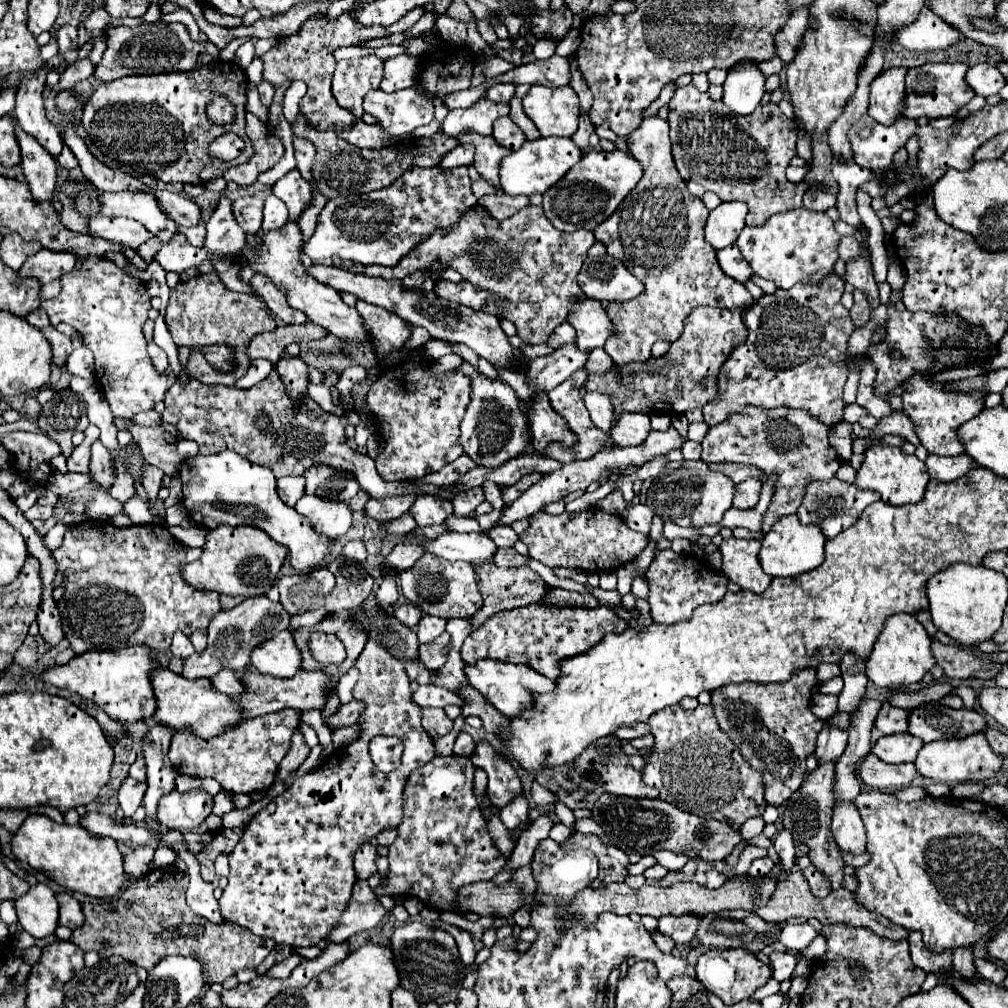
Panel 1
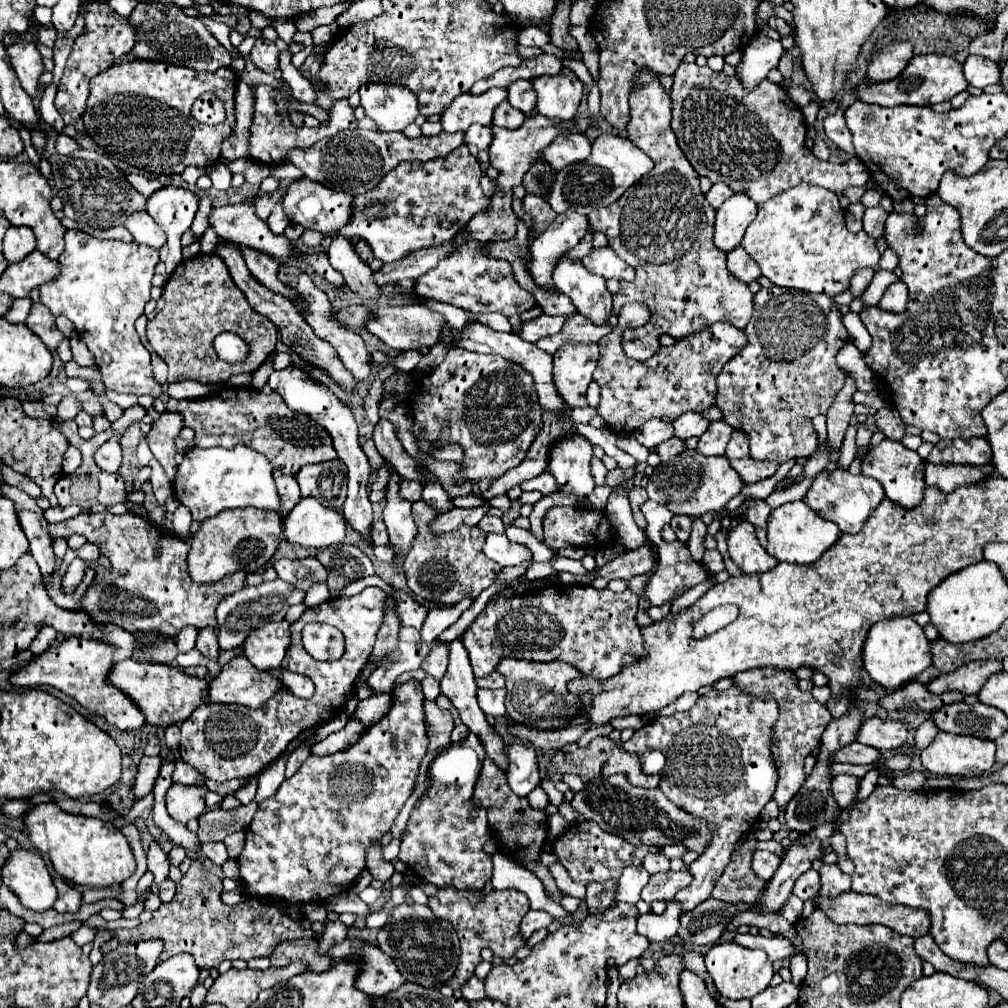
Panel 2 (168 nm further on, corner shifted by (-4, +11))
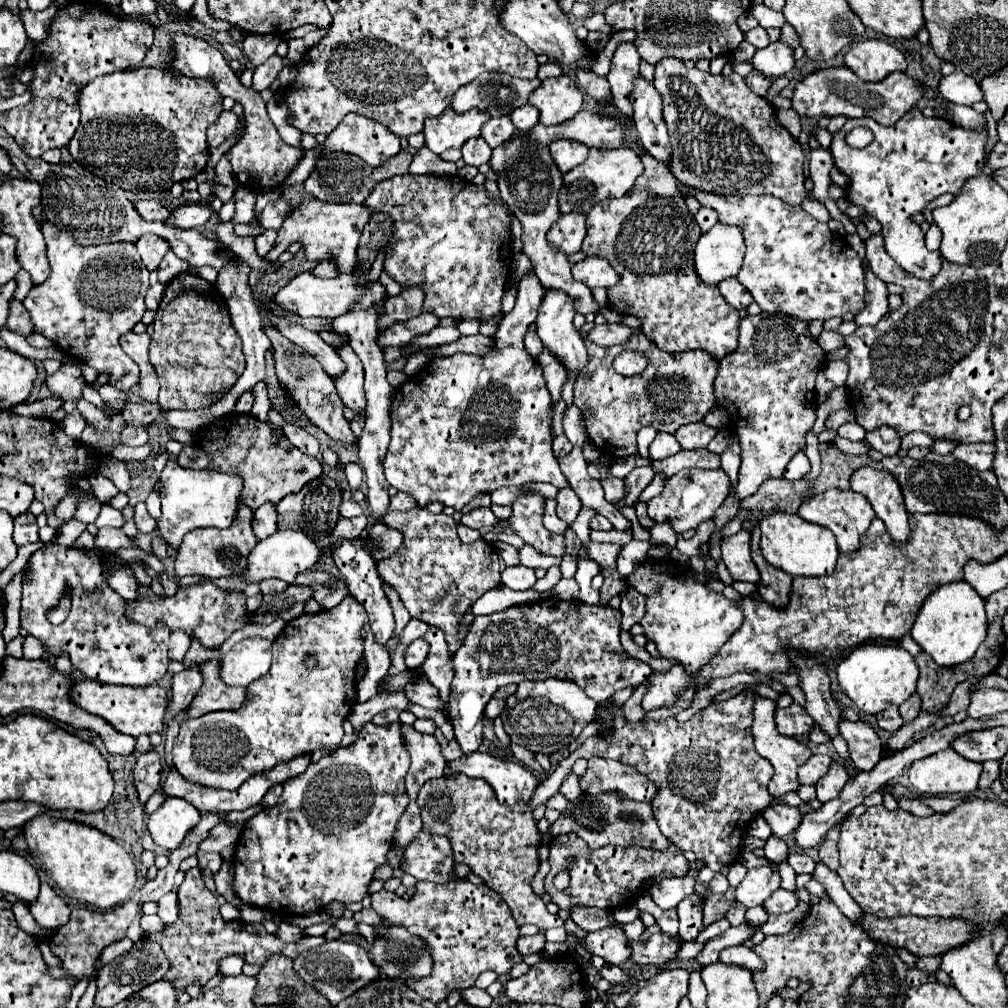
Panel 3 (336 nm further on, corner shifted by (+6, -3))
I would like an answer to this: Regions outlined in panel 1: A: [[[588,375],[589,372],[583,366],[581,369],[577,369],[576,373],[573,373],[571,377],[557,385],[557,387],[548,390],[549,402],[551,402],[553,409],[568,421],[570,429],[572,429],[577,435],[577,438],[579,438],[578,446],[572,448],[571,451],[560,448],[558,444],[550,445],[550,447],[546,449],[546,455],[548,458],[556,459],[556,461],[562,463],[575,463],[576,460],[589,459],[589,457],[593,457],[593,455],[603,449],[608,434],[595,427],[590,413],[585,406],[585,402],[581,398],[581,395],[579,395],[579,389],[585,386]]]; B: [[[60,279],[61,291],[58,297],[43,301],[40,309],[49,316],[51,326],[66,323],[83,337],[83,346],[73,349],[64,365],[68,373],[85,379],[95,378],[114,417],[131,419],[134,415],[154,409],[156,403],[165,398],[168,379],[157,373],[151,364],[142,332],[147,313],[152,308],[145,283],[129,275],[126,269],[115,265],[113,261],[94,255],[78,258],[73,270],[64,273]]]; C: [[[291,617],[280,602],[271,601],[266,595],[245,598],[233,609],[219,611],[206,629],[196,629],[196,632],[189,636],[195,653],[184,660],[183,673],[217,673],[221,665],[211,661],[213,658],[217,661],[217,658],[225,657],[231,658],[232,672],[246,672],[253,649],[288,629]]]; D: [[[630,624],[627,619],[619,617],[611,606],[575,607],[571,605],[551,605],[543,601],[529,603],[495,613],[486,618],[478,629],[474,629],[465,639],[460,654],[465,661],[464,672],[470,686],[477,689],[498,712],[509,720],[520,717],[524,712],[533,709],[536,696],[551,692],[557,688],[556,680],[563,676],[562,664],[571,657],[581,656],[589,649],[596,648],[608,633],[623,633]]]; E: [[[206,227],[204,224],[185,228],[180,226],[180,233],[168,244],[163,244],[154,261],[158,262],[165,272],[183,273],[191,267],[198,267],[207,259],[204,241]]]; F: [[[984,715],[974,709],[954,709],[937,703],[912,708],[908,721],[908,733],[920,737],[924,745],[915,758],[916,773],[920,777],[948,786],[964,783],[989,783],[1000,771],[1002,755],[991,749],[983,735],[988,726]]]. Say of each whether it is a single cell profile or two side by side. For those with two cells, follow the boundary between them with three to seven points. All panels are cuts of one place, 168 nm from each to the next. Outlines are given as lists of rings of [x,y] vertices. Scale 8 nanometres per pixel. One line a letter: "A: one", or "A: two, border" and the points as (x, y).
A: one
B: two, border (83, 346), (85, 345), (93, 355), (94, 377)
C: two, border (206, 629), (207, 643), (204, 650), (200, 653), (195, 653)
D: two, border (465, 664), (474, 664), (480, 659), (497, 659), (524, 663), (540, 674), (555, 680)
E: two, border (180, 231), (191, 244), (198, 247), (203, 246)
F: two, border (982, 735), (970, 735), (963, 739), (938, 739), (924, 743)

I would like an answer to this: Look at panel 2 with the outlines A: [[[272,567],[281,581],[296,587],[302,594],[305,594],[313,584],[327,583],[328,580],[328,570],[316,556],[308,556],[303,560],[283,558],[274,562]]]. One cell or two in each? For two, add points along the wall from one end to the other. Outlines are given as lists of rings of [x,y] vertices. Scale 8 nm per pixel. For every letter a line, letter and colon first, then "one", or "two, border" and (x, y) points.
A: one

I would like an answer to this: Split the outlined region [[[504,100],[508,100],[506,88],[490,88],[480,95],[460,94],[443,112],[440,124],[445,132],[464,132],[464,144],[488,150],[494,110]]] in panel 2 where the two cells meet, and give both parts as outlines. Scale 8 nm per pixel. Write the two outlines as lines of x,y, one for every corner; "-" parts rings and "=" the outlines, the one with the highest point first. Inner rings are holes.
490,88
480,95
460,94
443,112
440,124
443,130
449,133
465,133
476,123
481,126
492,126
494,110
504,100
508,100
506,88
=
476,123
464,133
464,144
475,145
479,150
488,150
490,142
492,142
492,126
481,126

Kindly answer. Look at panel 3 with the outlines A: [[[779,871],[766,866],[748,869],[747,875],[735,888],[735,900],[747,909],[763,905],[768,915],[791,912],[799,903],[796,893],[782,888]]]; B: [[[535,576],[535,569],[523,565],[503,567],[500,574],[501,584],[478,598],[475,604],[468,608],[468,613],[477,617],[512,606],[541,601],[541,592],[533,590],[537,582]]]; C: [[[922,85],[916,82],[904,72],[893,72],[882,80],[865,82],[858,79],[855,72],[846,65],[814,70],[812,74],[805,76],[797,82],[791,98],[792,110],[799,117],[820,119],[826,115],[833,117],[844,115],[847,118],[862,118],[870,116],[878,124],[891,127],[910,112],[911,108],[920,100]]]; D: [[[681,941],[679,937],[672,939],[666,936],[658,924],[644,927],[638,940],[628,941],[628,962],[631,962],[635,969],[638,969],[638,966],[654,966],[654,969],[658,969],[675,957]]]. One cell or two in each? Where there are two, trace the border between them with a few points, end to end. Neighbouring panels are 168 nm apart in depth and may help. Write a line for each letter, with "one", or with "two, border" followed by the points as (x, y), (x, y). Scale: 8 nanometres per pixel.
A: two, border (781, 886), (768, 896), (762, 902), (763, 904)
B: two, border (501, 584), (514, 590), (532, 589)
C: one
D: one

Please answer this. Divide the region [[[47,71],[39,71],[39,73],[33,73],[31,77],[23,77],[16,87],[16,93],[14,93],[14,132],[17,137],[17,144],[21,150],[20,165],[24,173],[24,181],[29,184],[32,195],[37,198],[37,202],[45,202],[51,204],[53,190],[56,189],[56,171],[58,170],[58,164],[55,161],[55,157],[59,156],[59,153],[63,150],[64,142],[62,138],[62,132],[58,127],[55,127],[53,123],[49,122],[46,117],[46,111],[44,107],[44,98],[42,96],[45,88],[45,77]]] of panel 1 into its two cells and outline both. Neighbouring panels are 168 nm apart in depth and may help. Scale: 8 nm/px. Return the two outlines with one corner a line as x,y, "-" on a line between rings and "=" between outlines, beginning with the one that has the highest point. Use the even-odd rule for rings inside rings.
47,71
23,77
14,93
13,116
23,130
30,133
54,158
63,150
62,132
46,117
44,98
=
16,119
14,120
14,132
21,150
20,165
24,173
24,181
29,184
37,202
51,204
53,190
57,187
58,164
55,158
46,152
35,137
23,130

